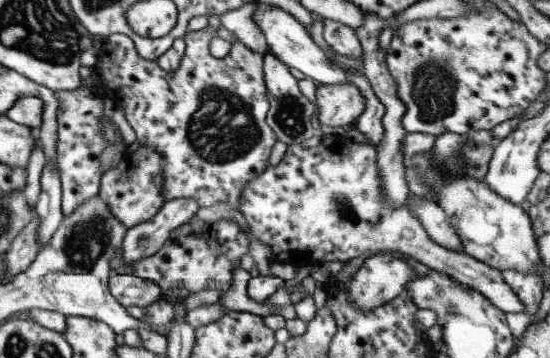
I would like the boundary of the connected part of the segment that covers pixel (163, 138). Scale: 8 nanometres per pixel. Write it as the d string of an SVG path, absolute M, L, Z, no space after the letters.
M207 25L201 30L189 29L185 33L184 43L187 49L182 59L180 67L174 72L167 72L159 67L157 61L148 61L141 58L136 50L134 41L123 34L121 31L116 34L106 36L103 40L103 45L100 49L101 57L98 63L100 68L97 71L100 82L95 84L95 91L99 91L99 95L102 100L112 99L116 101L117 106L121 103L123 105L123 113L129 125L133 128L136 134L137 141L143 145L149 145L159 153L163 153L163 177L164 177L164 195L166 200L171 201L175 199L195 199L198 207L209 207L217 202L227 202L231 208L235 208L241 211L241 193L245 183L255 181L256 177L267 168L269 157L271 157L271 149L275 142L278 140L275 133L271 130L271 127L266 122L266 116L270 109L270 103L266 97L266 86L264 83L264 55L256 53L256 51L249 50L241 41L235 41L232 44L229 55L225 58L218 59L211 55L209 45L211 39L217 36L217 29Z

